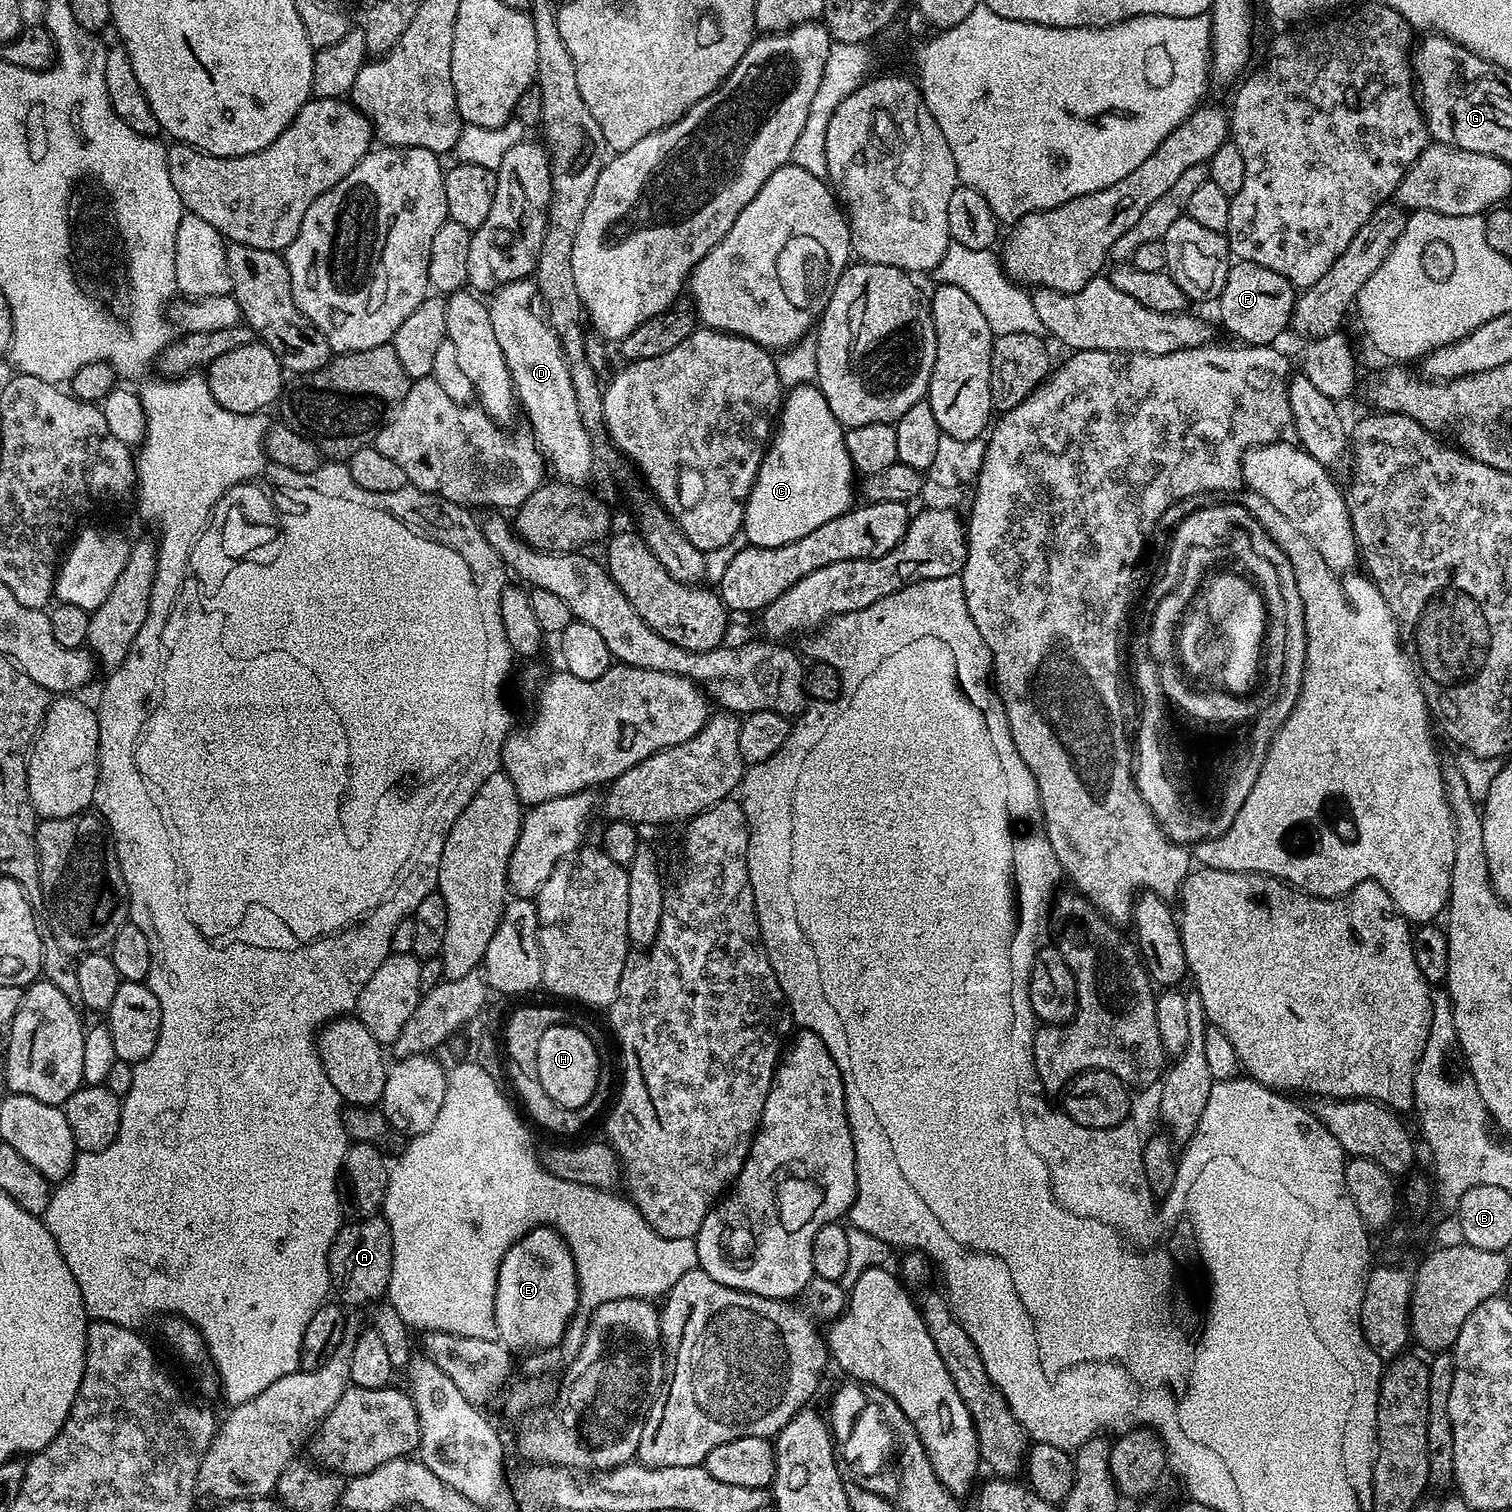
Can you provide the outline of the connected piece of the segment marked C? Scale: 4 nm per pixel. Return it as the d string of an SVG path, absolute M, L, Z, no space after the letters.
M801 385L799 388L791 389L783 397L778 423L770 437L764 460L760 463L756 481L748 495L748 501L744 504L742 535L751 547L773 548L798 542L798 538L806 538L806 534L818 530L818 526L830 522L830 518L838 518L853 507L854 469L850 456L846 454L844 433L845 429L834 418L834 414L830 414L830 406L826 406L826 398L819 387Z

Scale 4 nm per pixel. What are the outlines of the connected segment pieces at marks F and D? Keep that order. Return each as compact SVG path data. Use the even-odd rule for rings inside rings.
M1236 260L1228 269L1226 286L1222 286L1218 297L1220 320L1226 331L1240 339L1237 341L1241 345L1272 346L1284 331L1289 331L1297 295L1297 289L1292 287L1289 280L1282 278L1282 274L1266 270L1266 266L1258 266L1254 262Z
M535 279L515 280L504 284L491 293L488 304L490 322L494 322L494 334L498 337L498 346L502 346L502 354L506 358L506 366L512 375L512 384L516 388L516 399L519 407L528 415L530 430L544 453L547 467L557 481L573 486L584 486L592 476L592 460L594 461L594 438L586 430L582 422L582 414L578 414L578 398L574 394L574 382L570 382L570 370L556 337L556 331L548 325L544 311L544 299L536 289Z

